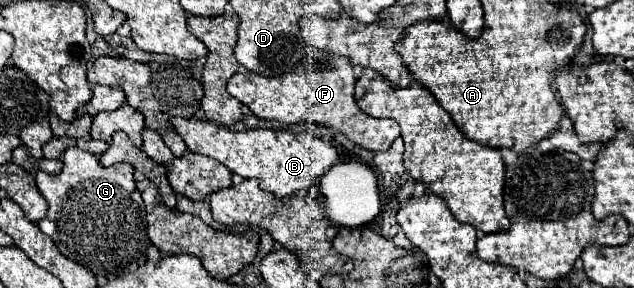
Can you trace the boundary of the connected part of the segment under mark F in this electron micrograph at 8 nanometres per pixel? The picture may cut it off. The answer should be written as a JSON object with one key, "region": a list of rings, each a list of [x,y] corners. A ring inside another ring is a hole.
{"region":[[[310,45],[306,47],[304,59],[308,59],[308,73],[288,71],[280,77],[264,77],[254,71],[238,71],[228,79],[228,93],[240,103],[248,105],[252,113],[260,119],[274,119],[280,123],[316,121],[320,125],[342,131],[348,139],[370,151],[388,151],[392,141],[400,137],[400,127],[392,119],[374,119],[356,105],[356,71],[350,59],[342,55],[326,55],[326,51],[318,51]]]}

